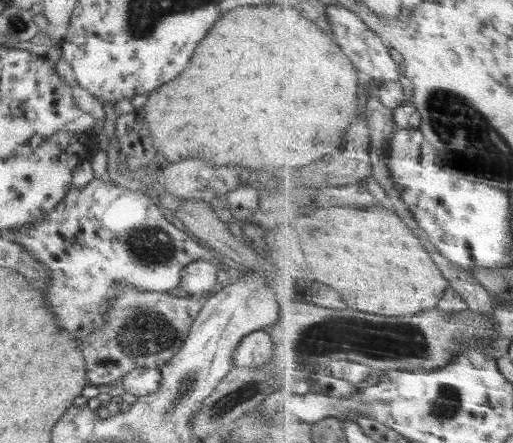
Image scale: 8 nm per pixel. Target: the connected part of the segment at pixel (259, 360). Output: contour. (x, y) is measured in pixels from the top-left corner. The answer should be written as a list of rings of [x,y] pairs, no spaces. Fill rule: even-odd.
[[[259,330],[247,334],[233,351],[233,365],[241,368],[261,368],[271,362],[274,331]]]

